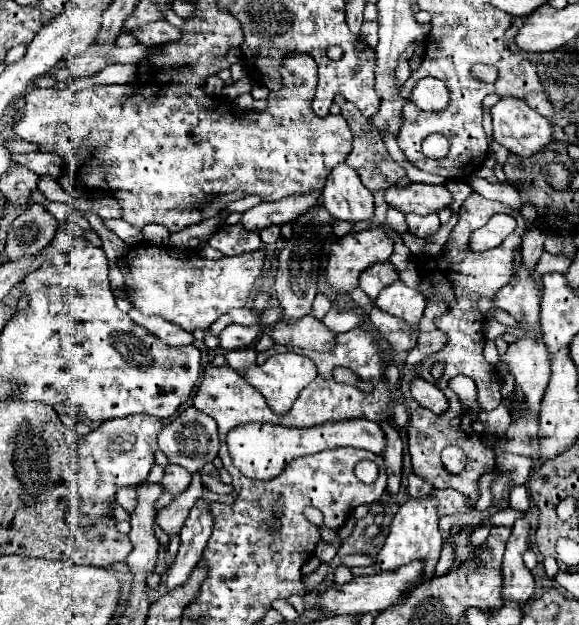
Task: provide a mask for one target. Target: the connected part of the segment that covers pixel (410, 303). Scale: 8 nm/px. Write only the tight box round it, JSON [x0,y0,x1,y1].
[375,280,425,326]

